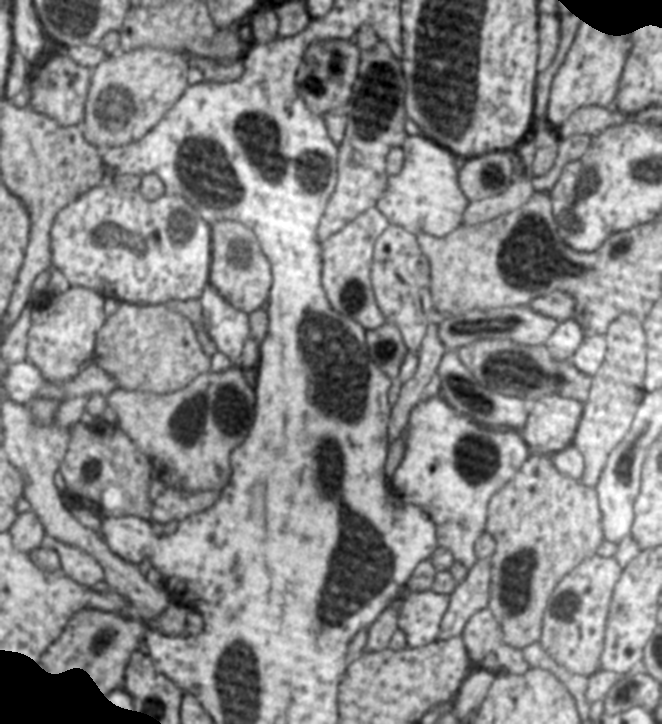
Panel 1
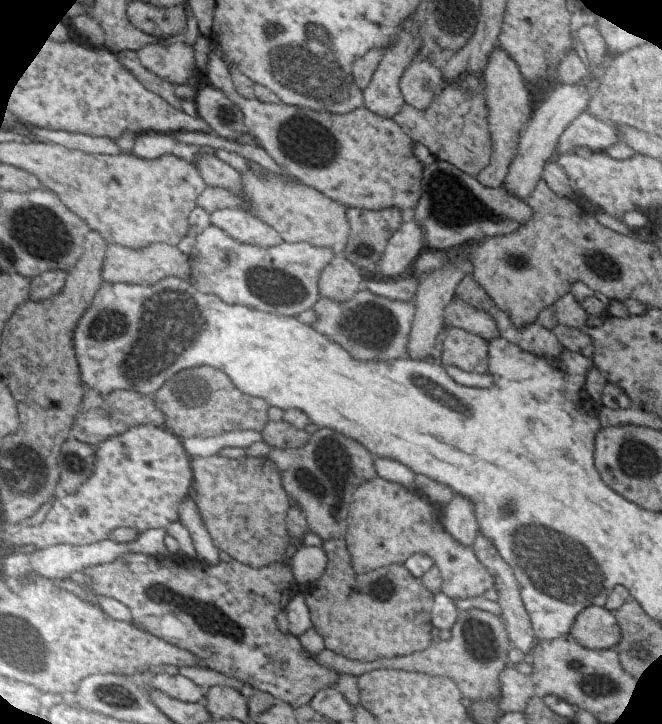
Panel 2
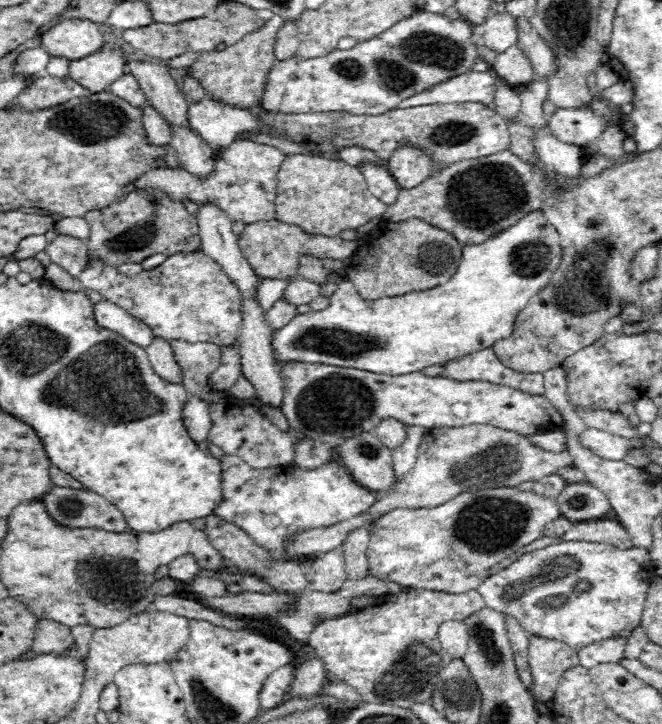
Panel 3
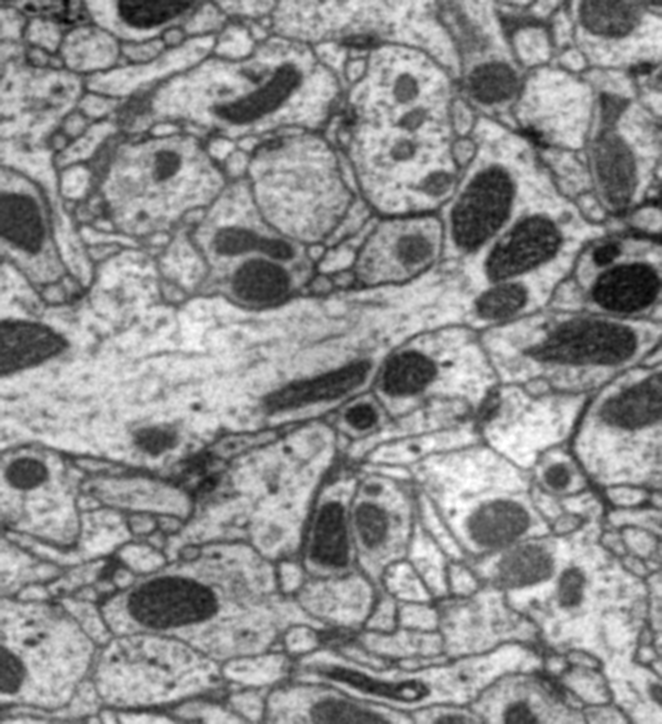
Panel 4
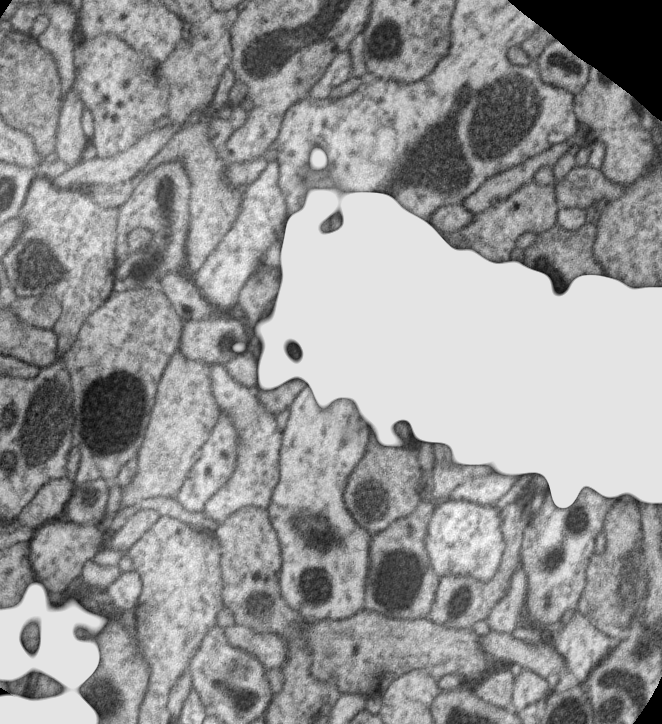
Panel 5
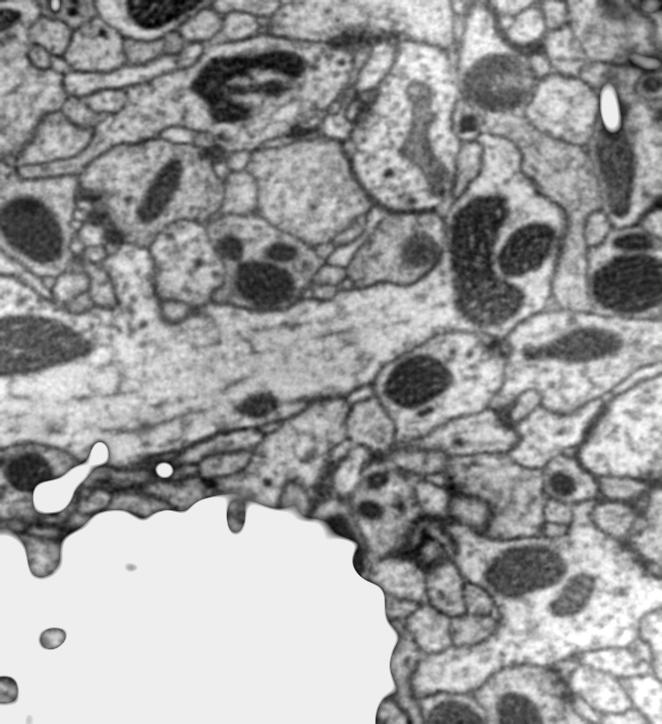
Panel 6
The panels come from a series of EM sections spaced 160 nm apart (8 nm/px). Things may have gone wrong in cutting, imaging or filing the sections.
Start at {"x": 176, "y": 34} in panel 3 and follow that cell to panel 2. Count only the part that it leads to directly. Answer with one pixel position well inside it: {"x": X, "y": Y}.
{"x": 279, "y": 718}

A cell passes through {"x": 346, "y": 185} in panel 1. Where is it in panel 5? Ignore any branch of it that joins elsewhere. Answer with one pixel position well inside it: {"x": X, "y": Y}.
{"x": 180, "y": 601}

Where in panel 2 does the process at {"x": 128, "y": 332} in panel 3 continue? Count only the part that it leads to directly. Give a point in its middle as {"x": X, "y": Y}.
{"x": 517, "y": 627}

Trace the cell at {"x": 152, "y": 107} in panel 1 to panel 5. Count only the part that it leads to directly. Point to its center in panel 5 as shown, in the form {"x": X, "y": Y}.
{"x": 405, "y": 711}

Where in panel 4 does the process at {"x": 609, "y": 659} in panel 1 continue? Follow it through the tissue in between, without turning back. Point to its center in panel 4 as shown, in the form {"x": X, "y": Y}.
{"x": 216, "y": 717}

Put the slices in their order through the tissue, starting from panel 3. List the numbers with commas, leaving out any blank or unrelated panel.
3, 5, 2, 6, 4, 1

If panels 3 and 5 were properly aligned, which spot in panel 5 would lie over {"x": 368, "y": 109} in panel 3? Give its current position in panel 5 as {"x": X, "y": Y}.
{"x": 526, "y": 527}

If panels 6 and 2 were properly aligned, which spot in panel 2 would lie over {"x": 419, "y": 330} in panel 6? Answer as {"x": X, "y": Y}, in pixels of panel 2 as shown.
{"x": 242, "y": 332}

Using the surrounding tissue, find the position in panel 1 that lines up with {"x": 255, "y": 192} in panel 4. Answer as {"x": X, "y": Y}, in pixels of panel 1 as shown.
{"x": 147, "y": 393}

